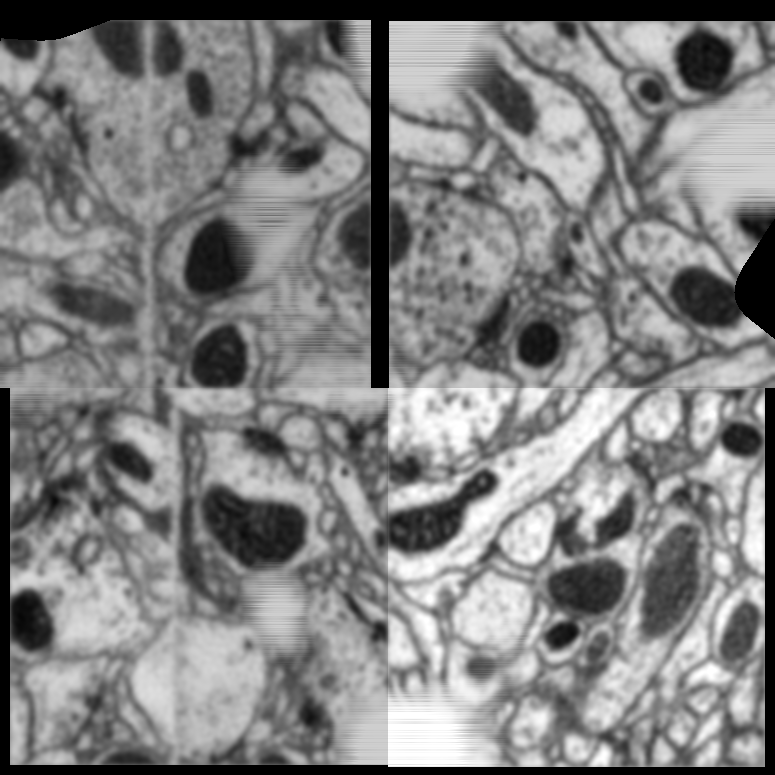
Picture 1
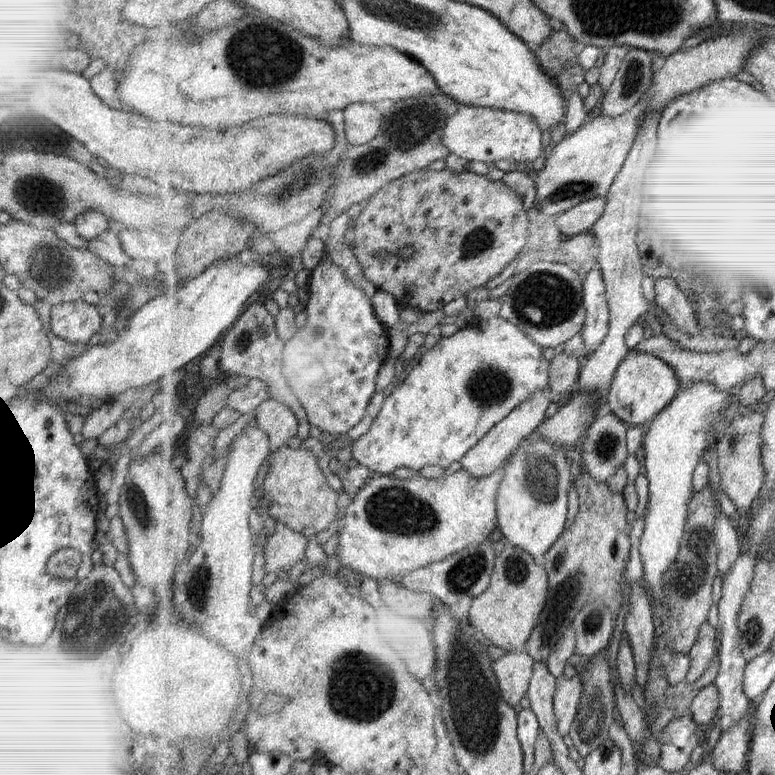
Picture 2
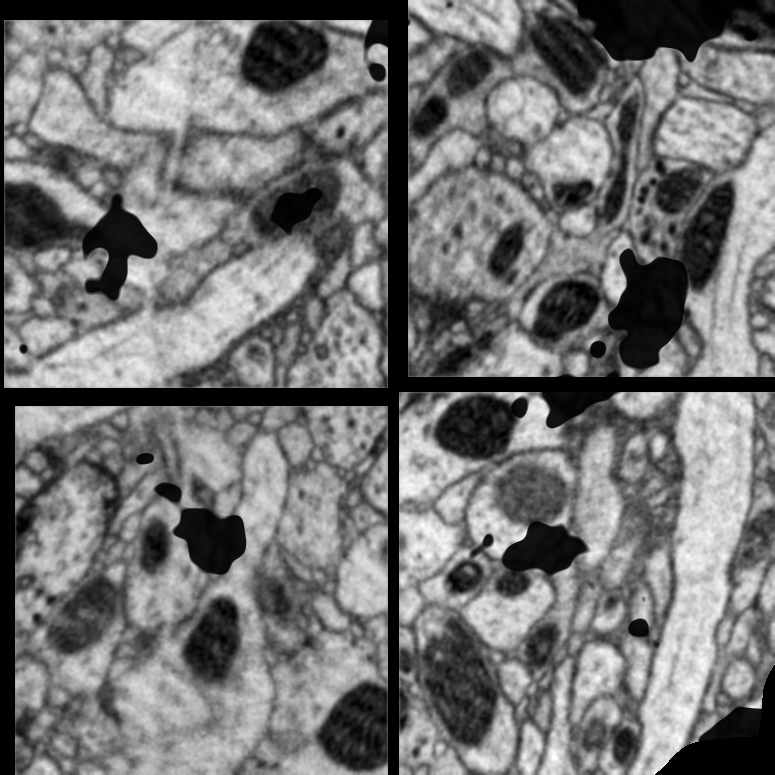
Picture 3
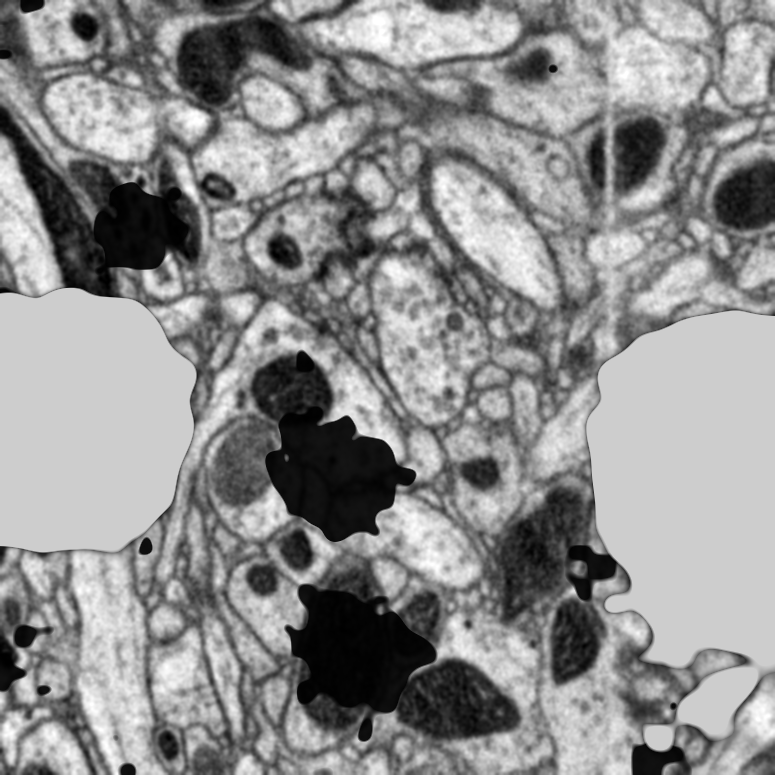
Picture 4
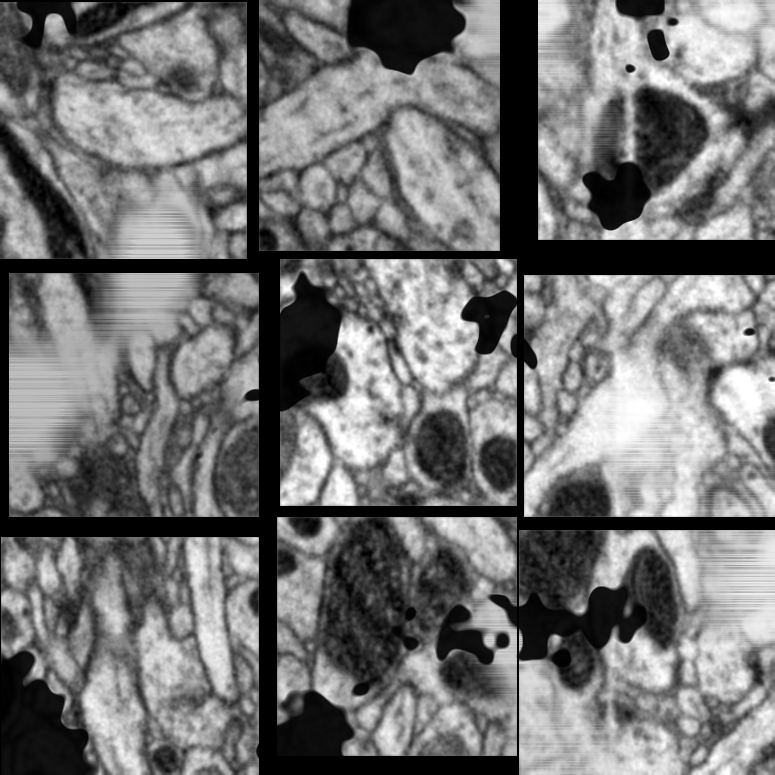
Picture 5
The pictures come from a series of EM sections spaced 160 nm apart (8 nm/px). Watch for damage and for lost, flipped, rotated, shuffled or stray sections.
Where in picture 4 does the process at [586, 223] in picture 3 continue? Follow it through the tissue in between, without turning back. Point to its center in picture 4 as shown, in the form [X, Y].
[233, 224]

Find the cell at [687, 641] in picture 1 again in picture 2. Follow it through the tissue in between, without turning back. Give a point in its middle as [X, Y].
[701, 654]

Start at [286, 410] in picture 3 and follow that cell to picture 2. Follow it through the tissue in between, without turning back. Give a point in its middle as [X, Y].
[245, 400]

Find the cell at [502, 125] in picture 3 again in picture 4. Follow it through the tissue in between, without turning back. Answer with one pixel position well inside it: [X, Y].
[273, 108]

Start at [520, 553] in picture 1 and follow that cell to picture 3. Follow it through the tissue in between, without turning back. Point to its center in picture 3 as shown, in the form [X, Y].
[514, 515]

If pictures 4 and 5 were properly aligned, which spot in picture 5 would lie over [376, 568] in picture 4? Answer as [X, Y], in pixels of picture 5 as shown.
[394, 549]

